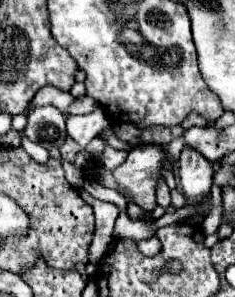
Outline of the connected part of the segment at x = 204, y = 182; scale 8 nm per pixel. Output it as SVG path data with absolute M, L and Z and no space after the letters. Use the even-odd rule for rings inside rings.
M184 146L178 160L178 168L180 168L180 186L184 196L192 204L200 204L210 194L212 164L196 150Z

